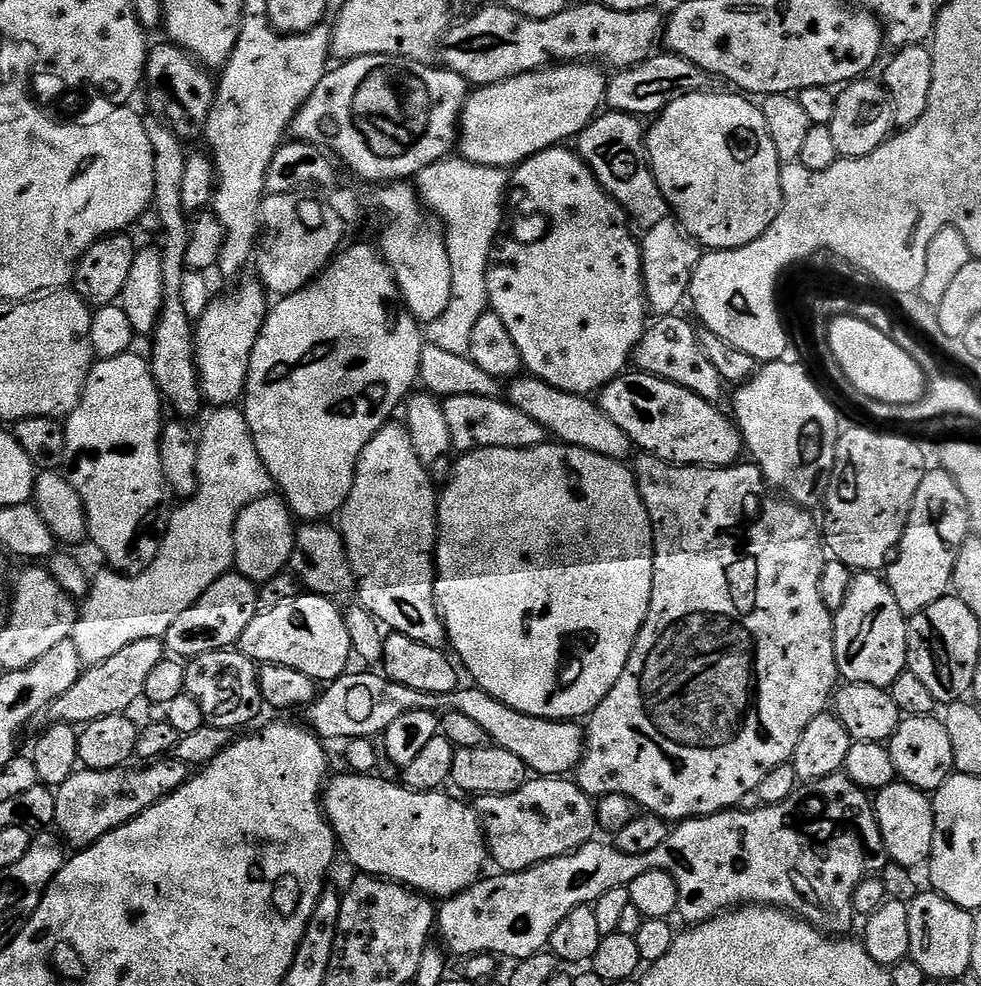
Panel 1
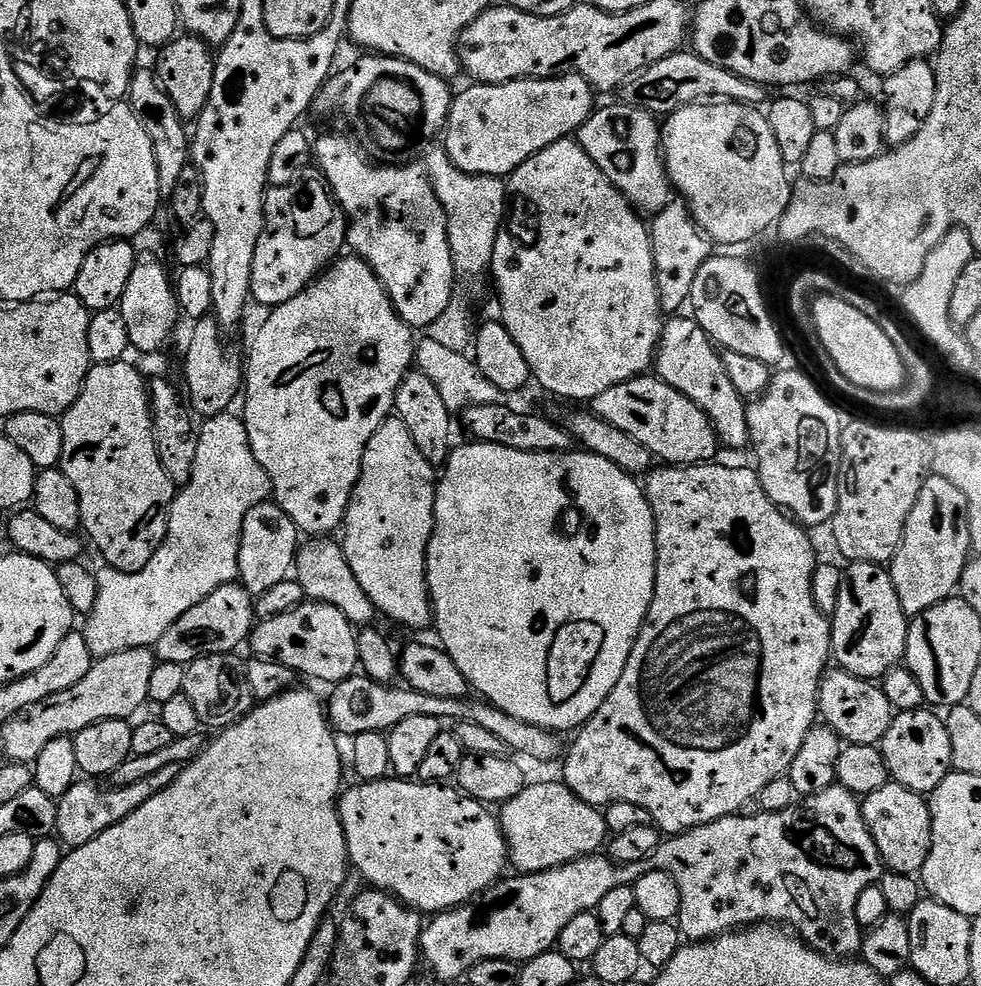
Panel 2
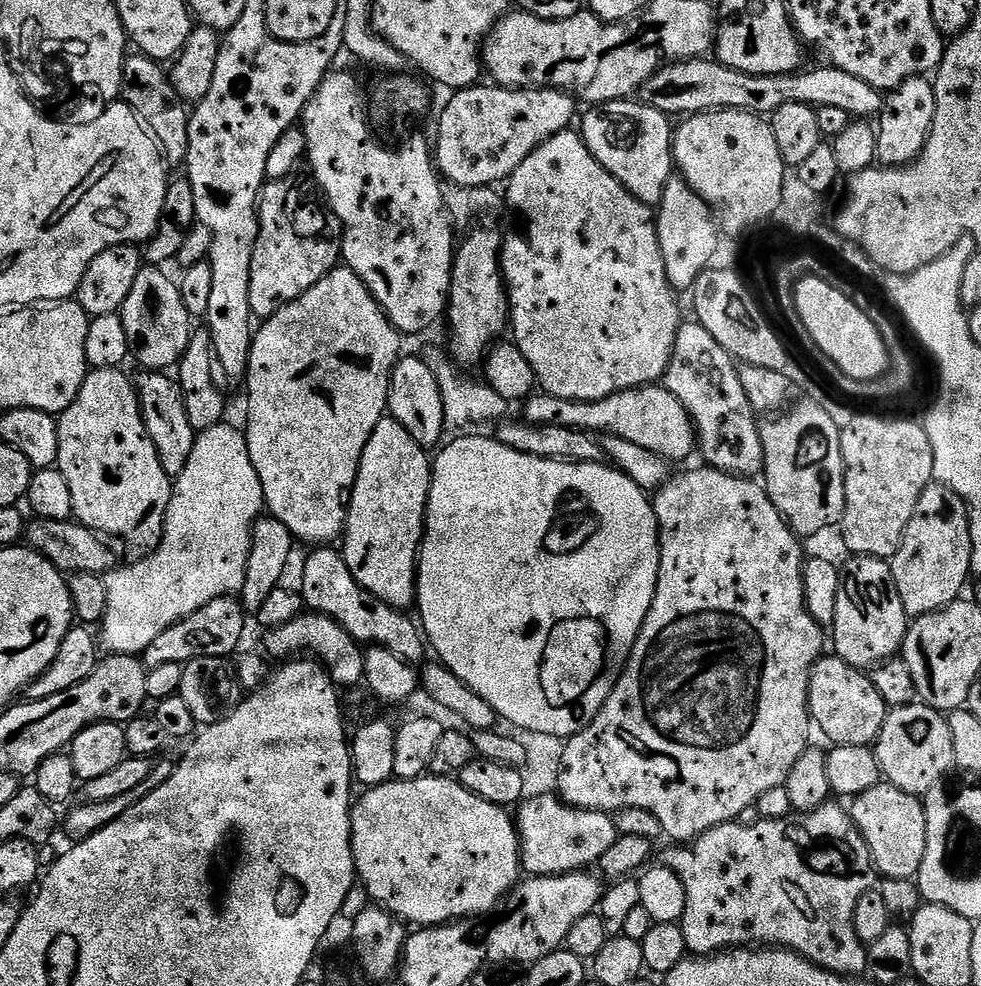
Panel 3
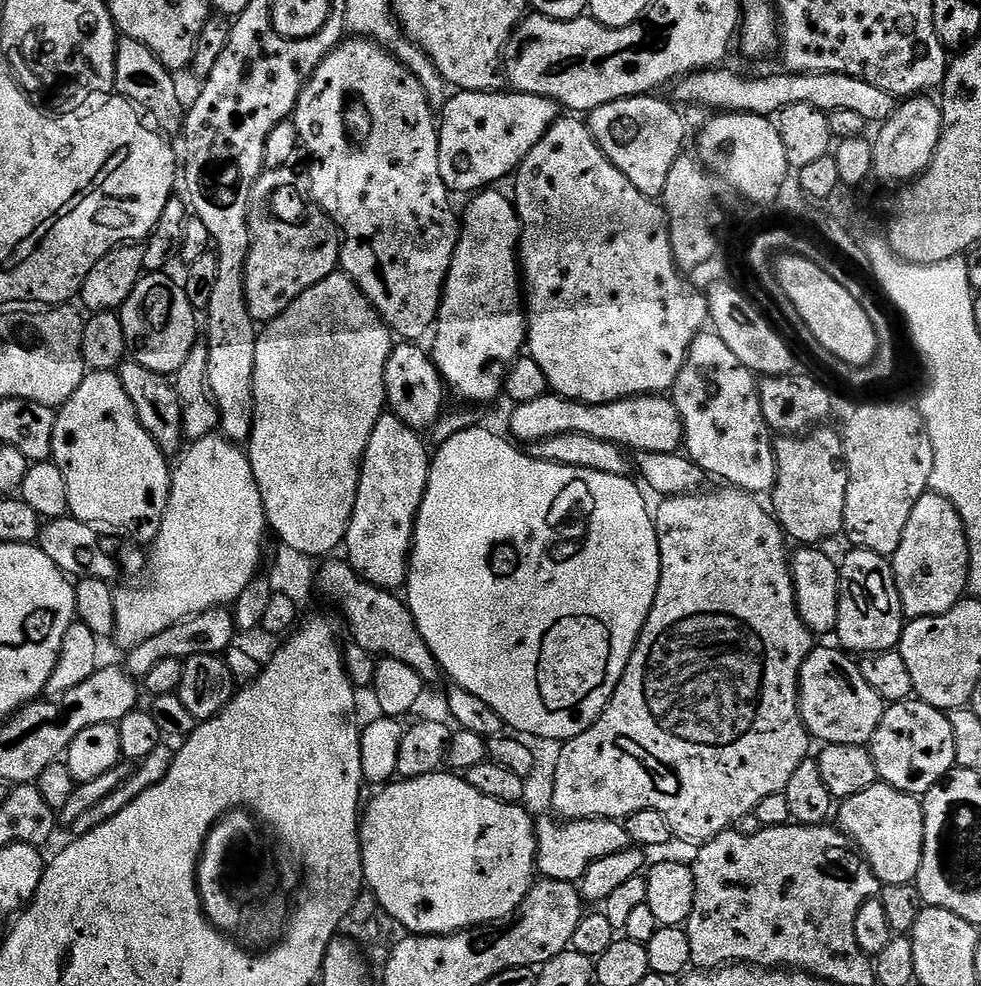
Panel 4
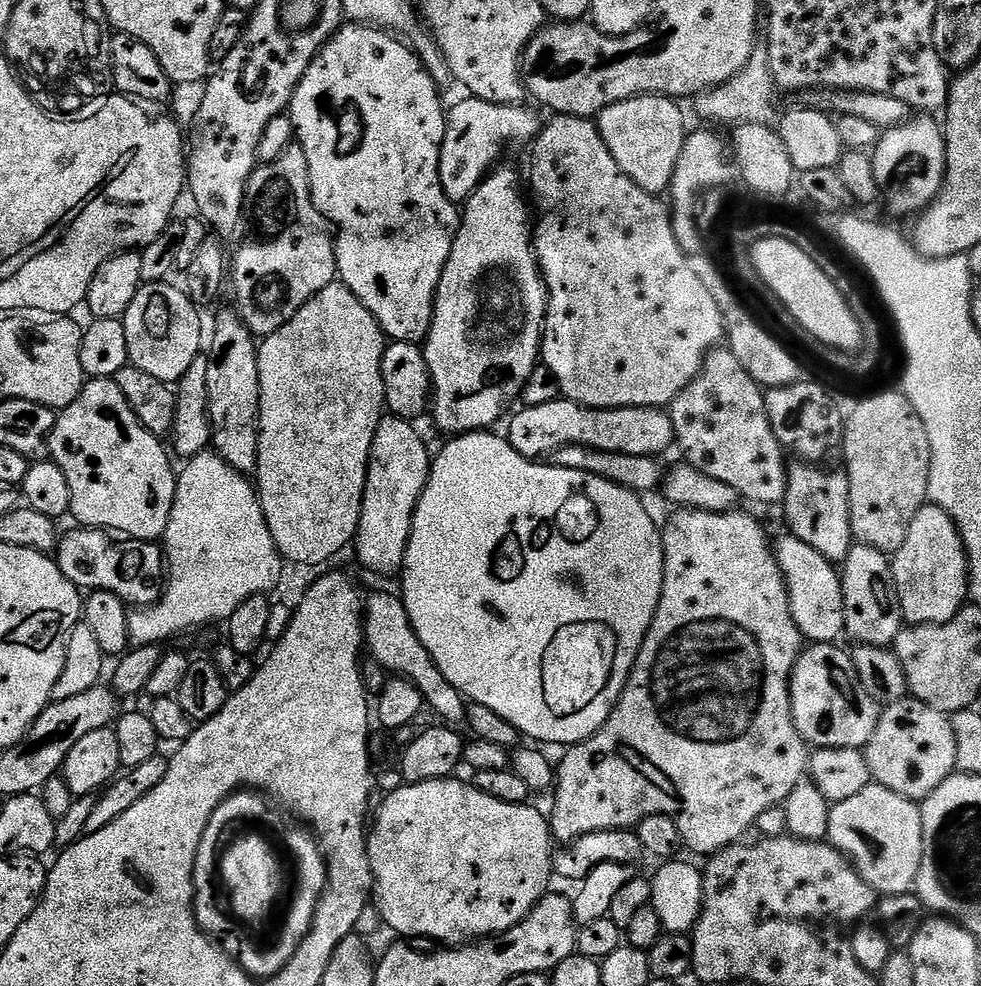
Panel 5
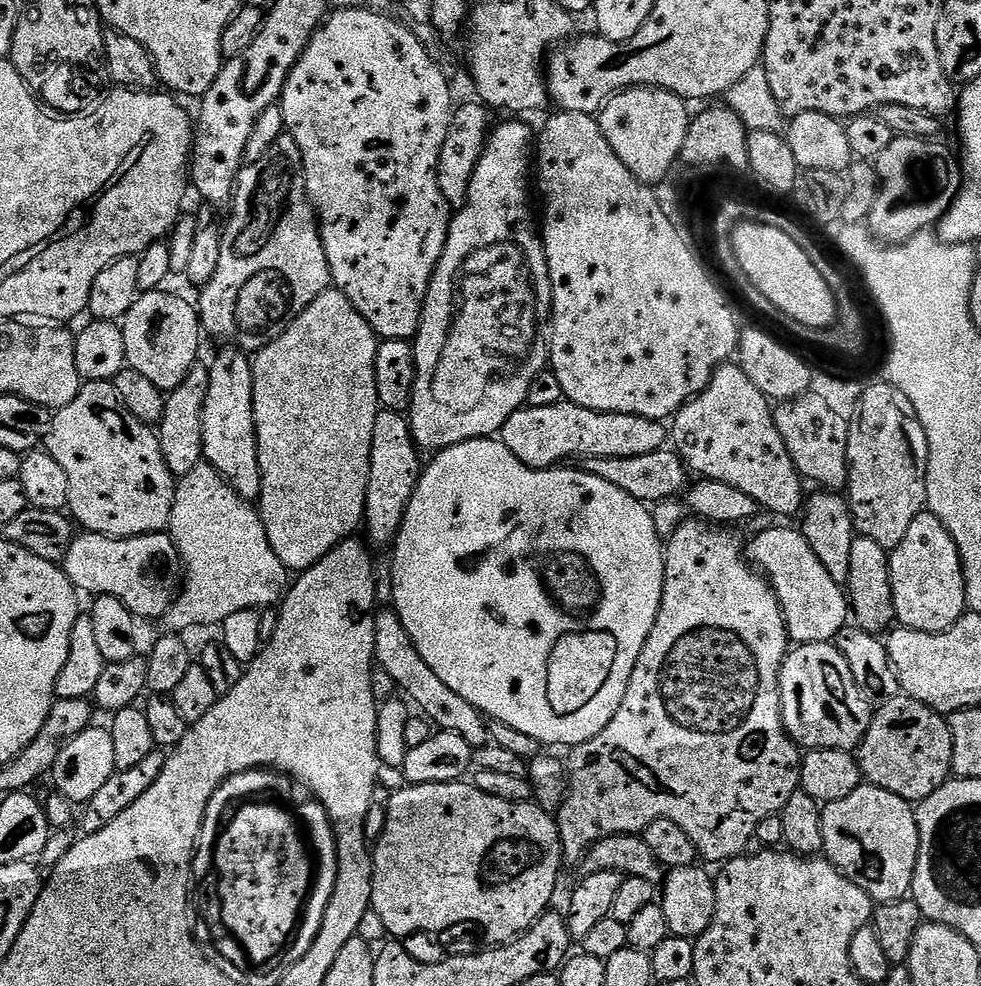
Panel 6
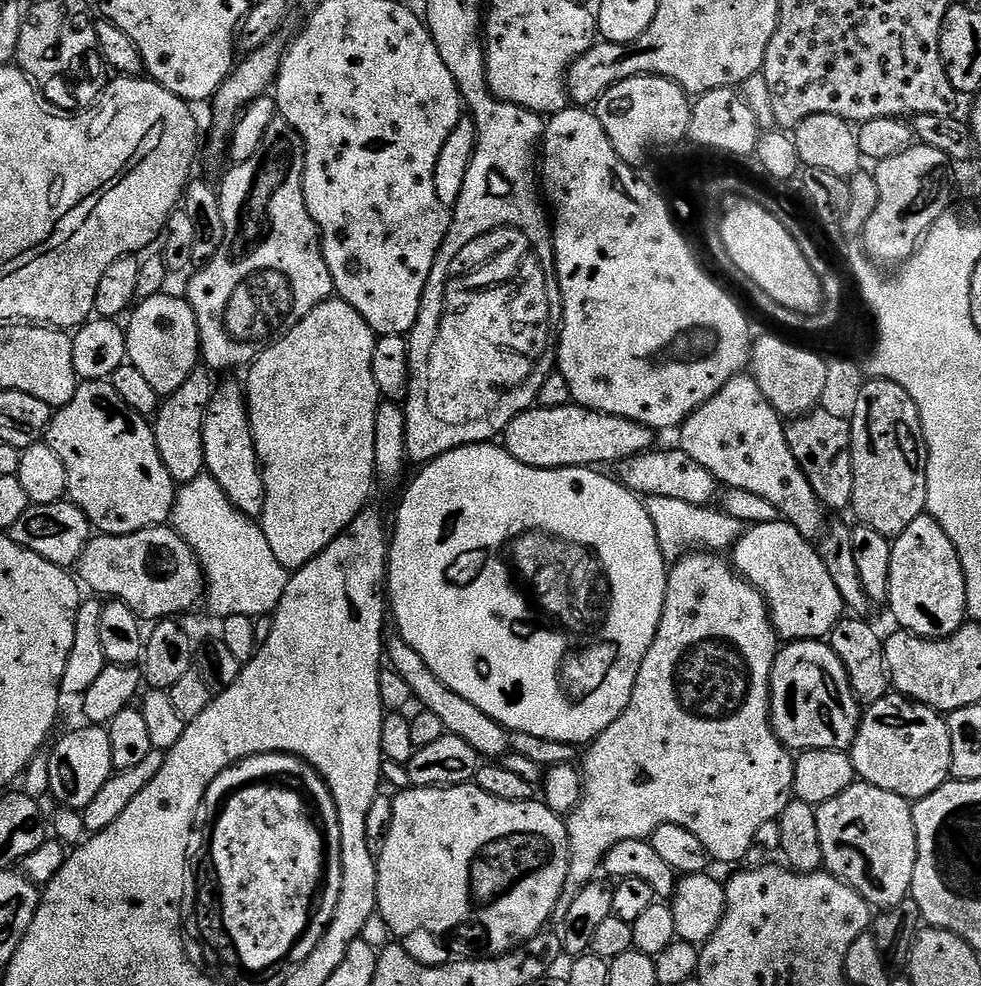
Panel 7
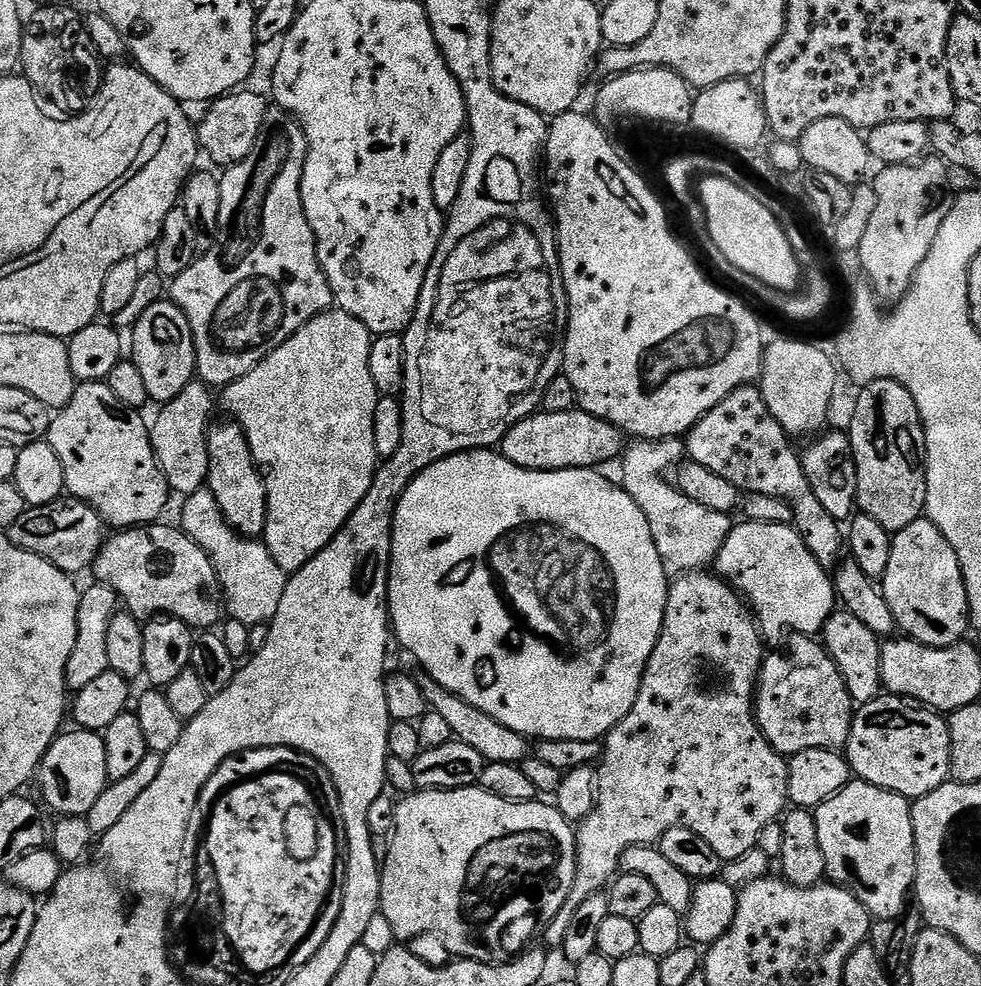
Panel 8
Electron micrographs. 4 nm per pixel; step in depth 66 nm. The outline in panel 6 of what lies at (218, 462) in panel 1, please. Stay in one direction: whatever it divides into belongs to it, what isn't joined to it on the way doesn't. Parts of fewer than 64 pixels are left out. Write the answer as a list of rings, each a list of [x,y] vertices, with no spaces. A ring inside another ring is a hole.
[[[207,462],[194,466],[190,474],[179,477],[166,531],[176,544],[182,565],[180,591],[162,618],[162,624],[168,627],[165,629],[169,633],[184,634],[187,628],[196,628],[199,624],[220,626],[230,614],[240,610],[263,610],[281,603],[290,584],[290,572],[278,554],[274,554],[274,546],[270,546],[270,538],[257,505],[241,498],[222,478],[222,474],[218,474],[218,470],[211,468]]]

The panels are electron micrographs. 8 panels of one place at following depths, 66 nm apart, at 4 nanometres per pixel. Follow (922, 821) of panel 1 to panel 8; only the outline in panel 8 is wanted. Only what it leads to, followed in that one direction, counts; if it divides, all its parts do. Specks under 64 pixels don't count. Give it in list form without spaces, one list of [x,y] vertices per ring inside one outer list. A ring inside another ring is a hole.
[[[853,779],[834,798],[815,809],[818,826],[818,842],[822,845],[822,858],[826,858],[826,876],[831,883],[848,889],[866,906],[876,920],[893,920],[904,915],[910,893],[916,883],[916,843],[912,804],[907,796],[899,796],[890,790]]]

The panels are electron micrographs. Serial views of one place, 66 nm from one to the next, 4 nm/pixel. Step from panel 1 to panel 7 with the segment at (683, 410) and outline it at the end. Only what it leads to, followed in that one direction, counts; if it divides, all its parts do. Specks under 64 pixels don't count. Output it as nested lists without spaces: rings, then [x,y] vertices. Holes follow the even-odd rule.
[[[573,402],[557,408],[533,406],[518,414],[503,432],[502,444],[518,462],[531,468],[587,468],[604,466],[600,464],[616,466],[632,456],[651,452],[656,436],[645,424],[581,408]]]

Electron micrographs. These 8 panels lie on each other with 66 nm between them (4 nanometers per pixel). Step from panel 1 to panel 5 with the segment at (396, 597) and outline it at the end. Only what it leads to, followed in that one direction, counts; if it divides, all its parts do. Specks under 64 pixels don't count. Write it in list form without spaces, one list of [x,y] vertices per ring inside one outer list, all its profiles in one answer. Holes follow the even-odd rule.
[[[385,415],[381,419],[378,430],[374,434],[374,442],[370,446],[366,490],[362,498],[362,514],[356,531],[354,549],[356,548],[356,556],[360,559],[361,566],[377,572],[380,576],[393,575],[392,577],[395,577],[404,567],[404,555],[412,529],[412,519],[422,490],[428,484],[428,474],[432,471],[433,457],[428,456],[425,437],[420,437],[416,426],[413,421],[403,420],[401,416]]]

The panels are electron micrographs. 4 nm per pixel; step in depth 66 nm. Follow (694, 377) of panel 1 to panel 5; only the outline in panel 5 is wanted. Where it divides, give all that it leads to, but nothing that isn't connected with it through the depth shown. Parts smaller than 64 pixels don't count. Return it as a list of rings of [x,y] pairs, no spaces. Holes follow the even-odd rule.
[[[717,346],[704,357],[704,365],[686,386],[686,390],[682,390],[682,394],[672,400],[672,435],[675,447],[680,447],[680,452],[684,455],[681,457],[702,470],[702,474],[710,474],[710,478],[718,478],[726,482],[726,486],[734,486],[734,490],[738,490],[745,501],[779,505],[786,494],[789,465],[784,464],[786,450],[780,445],[770,426],[770,414],[766,414],[764,394],[765,389],[744,369],[742,362],[734,358],[731,348]]]

